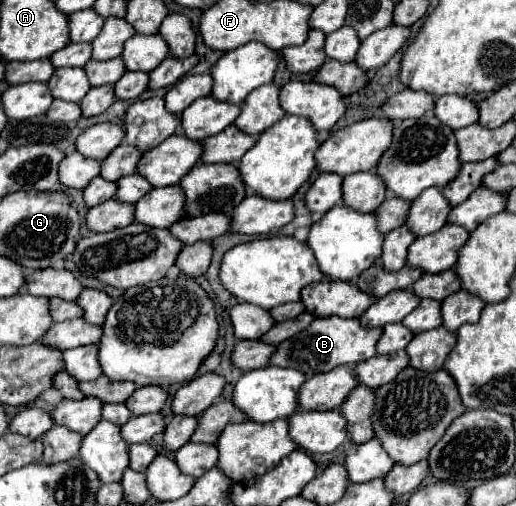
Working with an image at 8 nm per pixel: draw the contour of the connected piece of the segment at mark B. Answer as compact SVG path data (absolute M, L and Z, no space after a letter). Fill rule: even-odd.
M337 316L329 318L315 318L309 328L301 330L297 336L283 340L277 344L273 356L269 358L269 366L281 366L281 368L295 368L303 372L307 378L329 372L337 366L353 366L363 360L369 360L375 356L375 344L381 336L381 328L361 328L357 318L345 320Z

